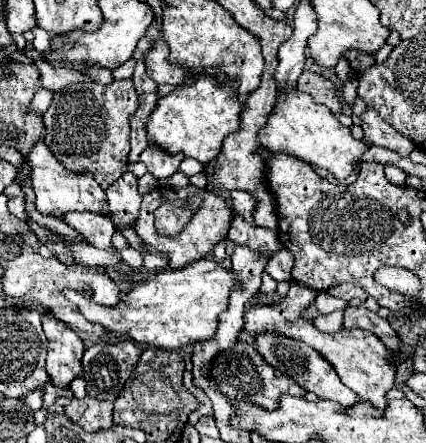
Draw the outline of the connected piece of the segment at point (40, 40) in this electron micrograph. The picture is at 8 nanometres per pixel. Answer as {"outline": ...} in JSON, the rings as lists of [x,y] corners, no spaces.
{"outline":[[[35,27],[31,32],[35,36],[35,39],[32,42],[35,50],[40,53],[51,50],[49,35],[46,31],[39,27]]]}

